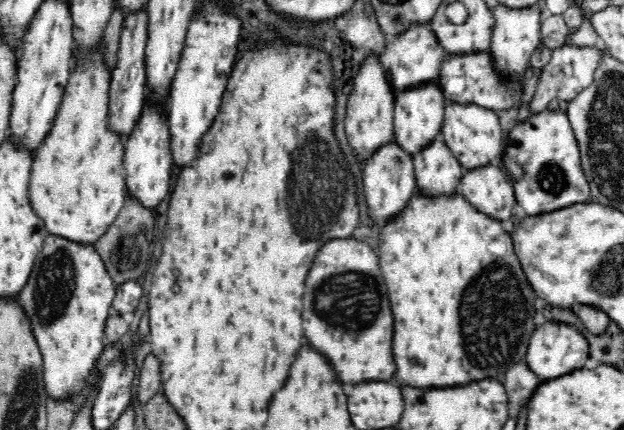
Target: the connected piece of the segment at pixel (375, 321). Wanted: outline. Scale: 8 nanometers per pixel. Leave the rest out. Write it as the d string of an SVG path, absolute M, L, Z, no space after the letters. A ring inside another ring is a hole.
M353 237L330 240L318 250L318 256L310 268L304 292L304 336L308 338L310 348L318 354L324 354L328 364L332 366L336 380L340 384L362 384L374 380L390 380L394 376L394 362L390 356L392 348L392 310L388 302L388 288L384 284L384 276L374 256L373 248L368 243L355 240Z

